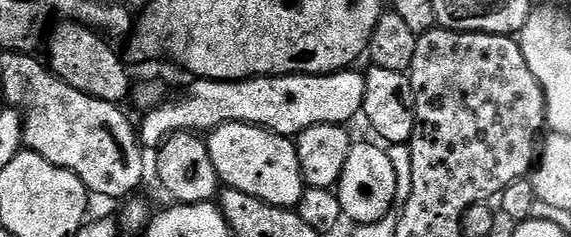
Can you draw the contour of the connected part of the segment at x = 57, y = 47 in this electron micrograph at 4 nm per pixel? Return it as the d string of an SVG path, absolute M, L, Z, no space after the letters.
M69 18L58 23L62 24L56 25L57 23L55 23L48 36L48 44L50 40L50 60L48 59L50 71L60 77L68 86L72 86L92 98L100 98L109 104L121 105L122 99L125 96L127 99L132 92L130 72L126 69L127 61L125 59L122 61L118 57L117 50L109 44L111 41L95 29L88 28Z

